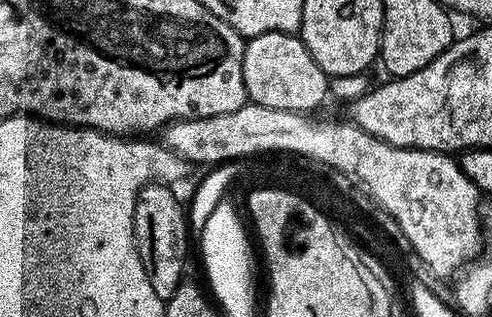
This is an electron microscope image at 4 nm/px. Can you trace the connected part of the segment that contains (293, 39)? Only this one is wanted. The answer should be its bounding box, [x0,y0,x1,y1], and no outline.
[242,31,330,113]

